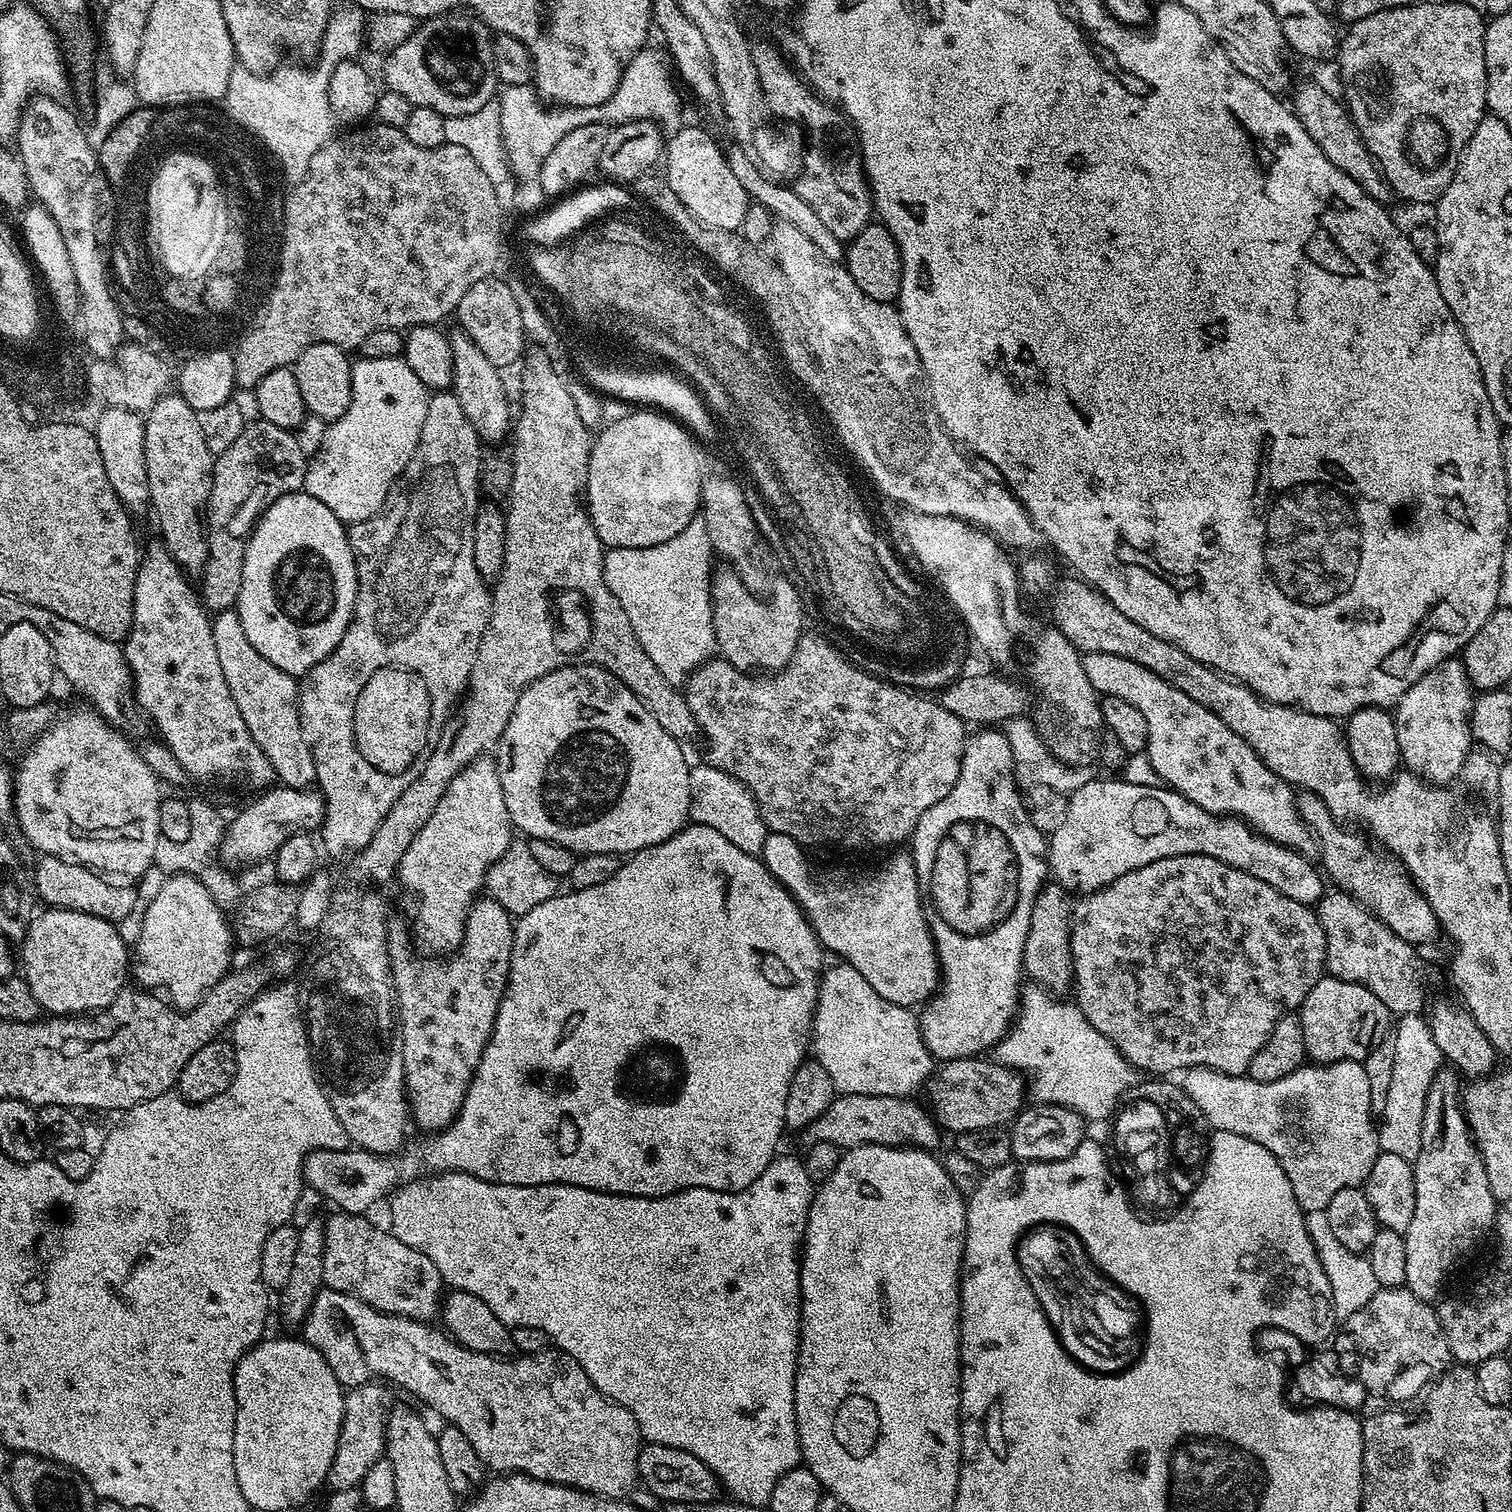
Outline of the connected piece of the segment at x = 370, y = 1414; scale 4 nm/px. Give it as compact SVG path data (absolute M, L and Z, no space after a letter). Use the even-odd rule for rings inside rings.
M360 1384L352 1389L349 1387L344 1393L344 1417L330 1473L333 1489L356 1488L364 1479L366 1470L385 1455L384 1426L388 1423L388 1396L379 1388L381 1385L376 1384Z

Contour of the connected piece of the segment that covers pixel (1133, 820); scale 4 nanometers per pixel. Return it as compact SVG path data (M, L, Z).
M1095 778L1086 782L1078 790L1074 790L1068 799L1066 818L1062 826L1050 836L1048 844L1048 863L1055 883L1063 886L1070 894L1087 894L1097 892L1110 882L1122 878L1130 870L1138 870L1158 858L1167 856L1213 856L1218 862L1226 862L1254 878L1262 878L1266 886L1274 886L1278 894L1286 894L1286 898L1294 898L1294 902L1302 902L1315 906L1324 896L1326 880L1318 871L1317 865L1307 859L1305 853L1294 848L1287 848L1278 842L1268 840L1235 816L1214 816L1202 810L1185 796L1180 796L1167 786L1131 785L1123 778Z

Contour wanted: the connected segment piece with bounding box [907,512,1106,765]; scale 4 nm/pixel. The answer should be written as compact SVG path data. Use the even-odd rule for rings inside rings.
M919 512L907 524L908 542L915 549L915 563L920 563L930 575L936 576L941 590L956 607L955 615L962 621L969 637L975 643L977 640L988 652L1004 652L1011 646L1012 640L1025 640L1028 643L1032 657L1028 660L1027 683L1035 699L1036 696L1040 699L1034 704L1034 723L1036 732L1044 740L1049 752L1054 753L1064 765L1091 765L1100 750L1100 733L1106 728L1100 712L1101 697L1090 678L1086 678L1082 653L1065 636L1060 635L1057 628L1043 628L1023 612L1024 604L1018 600L1021 591L1018 568L1014 560L1012 564L1011 558L1008 557L1011 555L996 537L987 535L983 528L977 528L975 524L968 524L965 520L956 520L952 516L931 516Z

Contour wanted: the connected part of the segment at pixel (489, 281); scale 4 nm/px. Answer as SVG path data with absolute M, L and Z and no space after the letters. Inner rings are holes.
M496 274L487 276L466 290L454 313L458 327L470 334L470 338L474 338L474 346L478 346L487 360L494 362L494 366L501 370L507 370L523 354L526 345L523 322L513 293L504 278Z

